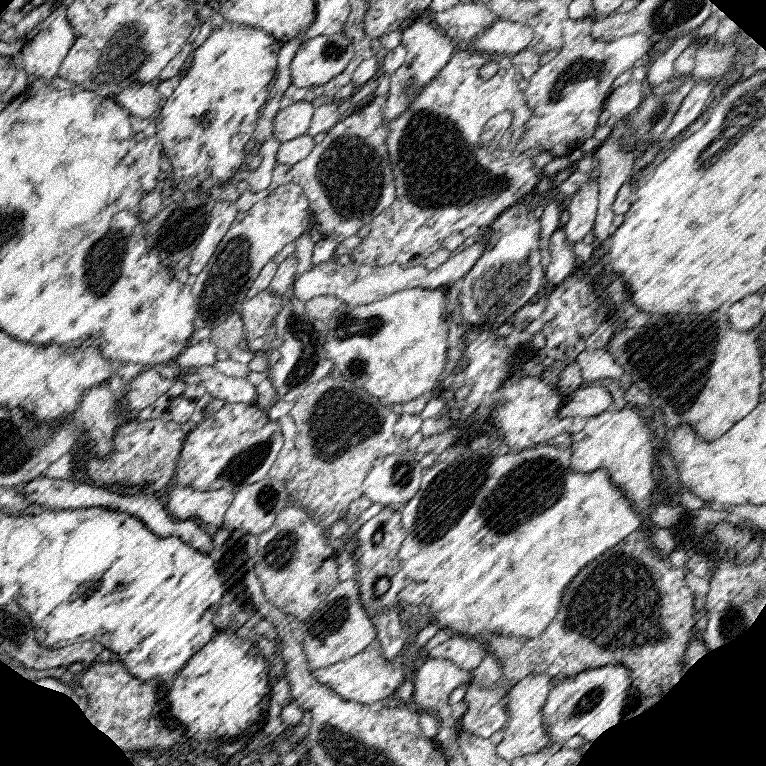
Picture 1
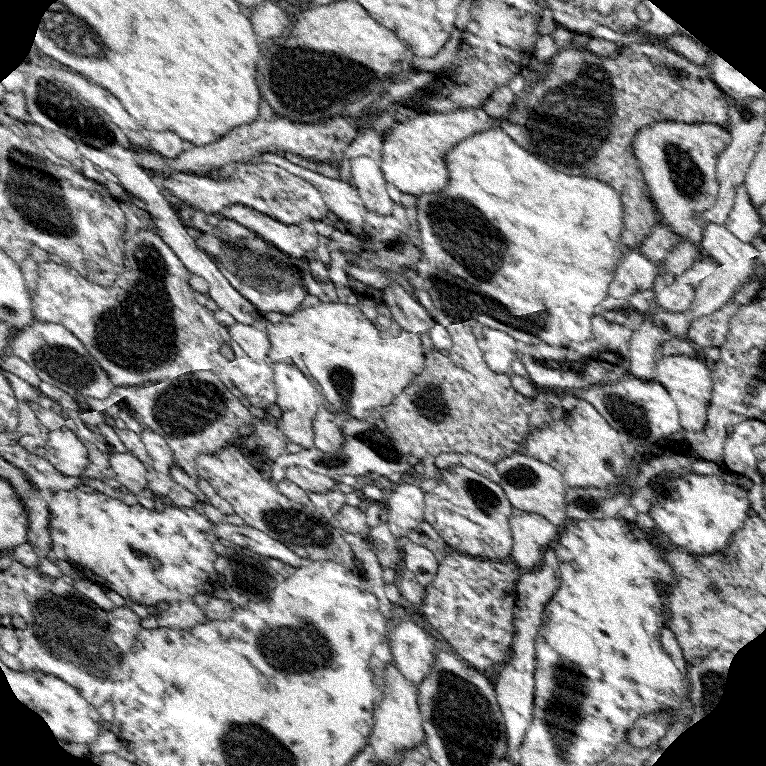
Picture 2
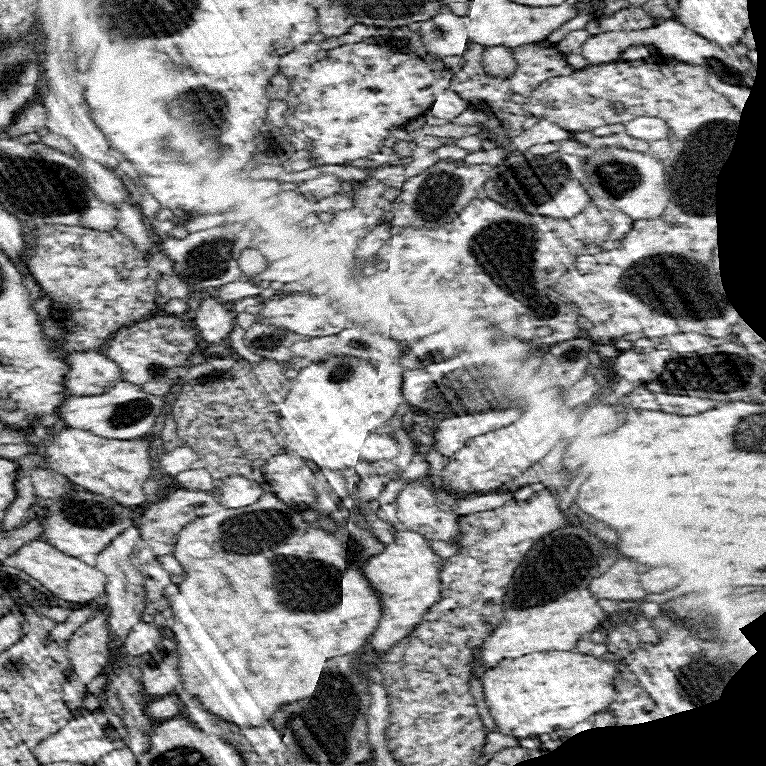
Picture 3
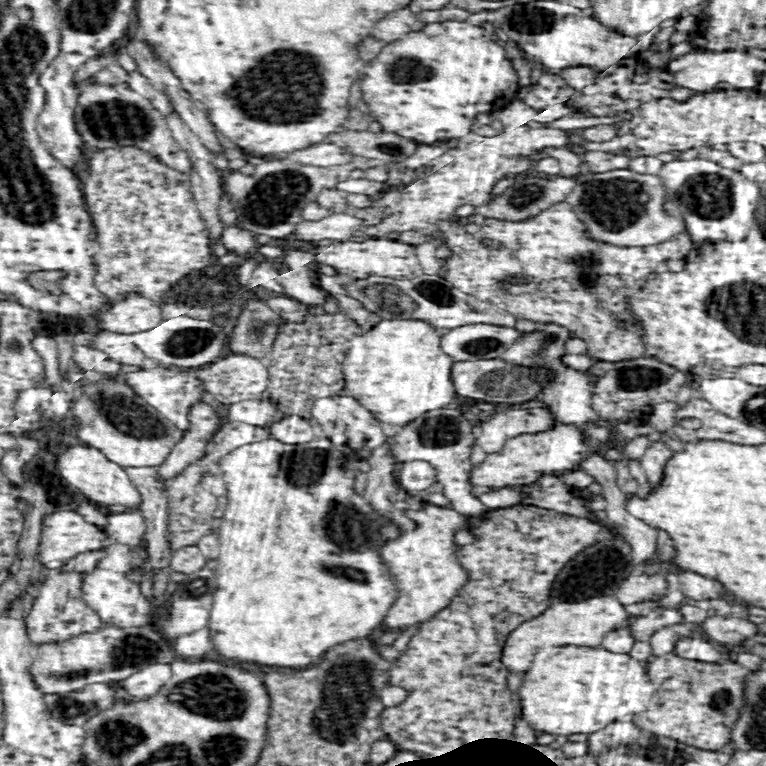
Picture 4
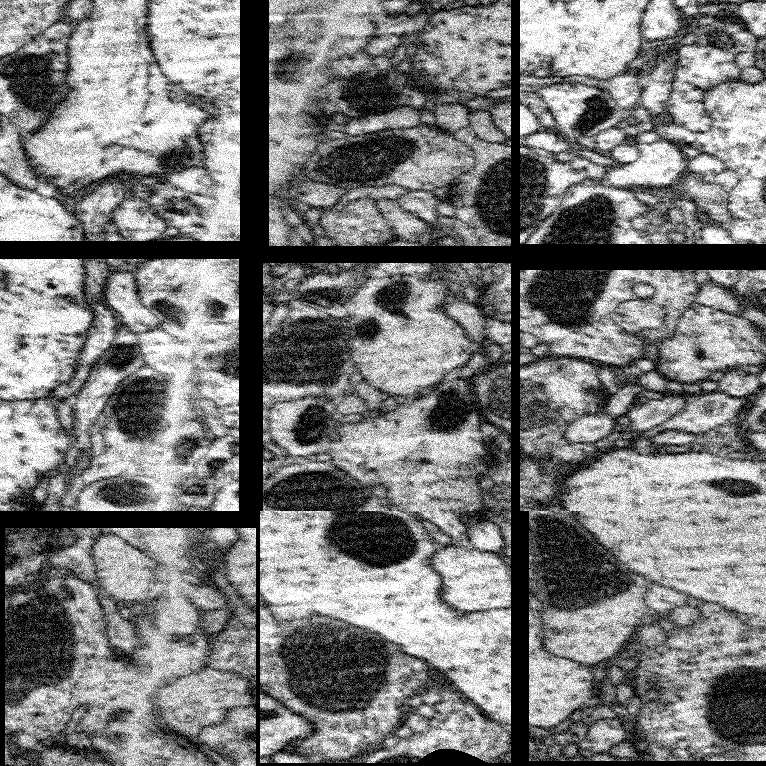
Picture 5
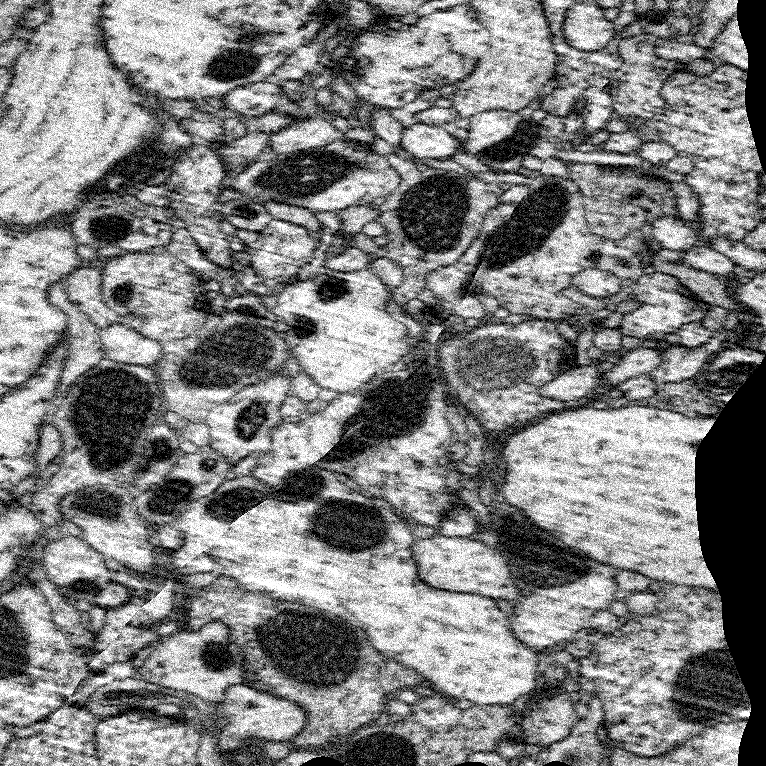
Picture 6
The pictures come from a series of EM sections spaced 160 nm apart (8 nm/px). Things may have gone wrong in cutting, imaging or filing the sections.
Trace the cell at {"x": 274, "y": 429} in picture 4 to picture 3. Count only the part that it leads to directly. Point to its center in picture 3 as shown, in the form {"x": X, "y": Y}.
{"x": 237, "y": 493}

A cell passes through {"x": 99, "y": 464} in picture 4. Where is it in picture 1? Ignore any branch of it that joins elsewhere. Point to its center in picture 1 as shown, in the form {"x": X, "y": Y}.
{"x": 367, "y": 676}

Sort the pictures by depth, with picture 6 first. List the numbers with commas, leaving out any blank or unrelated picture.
6, 5, 1, 2, 3, 4

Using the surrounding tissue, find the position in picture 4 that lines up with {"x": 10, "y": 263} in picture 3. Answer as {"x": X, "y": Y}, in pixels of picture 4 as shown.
{"x": 77, "y": 188}

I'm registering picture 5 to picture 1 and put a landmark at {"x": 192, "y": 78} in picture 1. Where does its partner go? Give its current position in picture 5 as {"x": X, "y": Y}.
{"x": 489, "y": 14}

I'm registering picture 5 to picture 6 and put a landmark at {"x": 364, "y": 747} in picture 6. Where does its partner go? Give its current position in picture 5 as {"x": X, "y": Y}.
{"x": 394, "y": 757}

